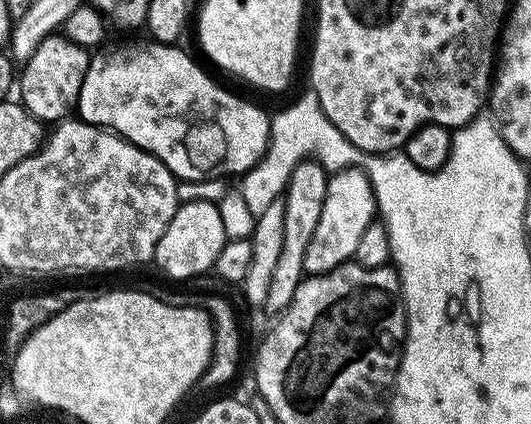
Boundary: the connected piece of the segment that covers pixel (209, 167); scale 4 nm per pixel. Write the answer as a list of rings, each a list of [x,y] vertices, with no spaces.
[[[147,41],[148,43],[124,43],[121,47],[108,47],[97,50],[88,60],[88,72],[82,81],[80,98],[78,100],[78,115],[86,123],[93,123],[96,127],[106,127],[109,131],[116,132],[122,138],[128,139],[136,147],[141,147],[143,151],[148,151],[156,159],[160,159],[171,169],[173,175],[180,181],[191,181],[194,179],[224,179],[228,175],[243,177],[267,151],[268,138],[271,137],[271,125],[269,123],[269,112],[264,112],[262,108],[255,107],[252,103],[247,103],[244,99],[239,99],[236,95],[231,95],[224,87],[219,87],[190,56],[184,51],[179,51],[179,46],[171,43],[158,43]]]

